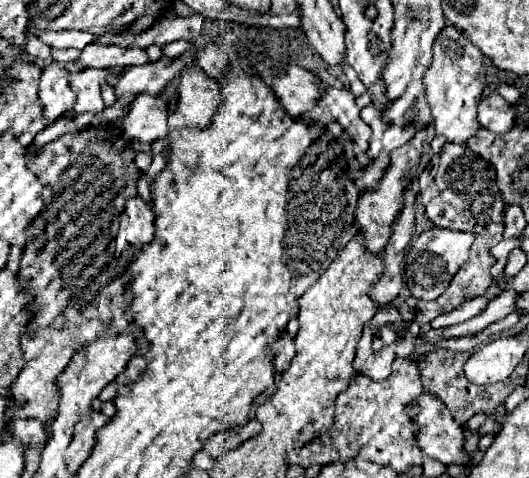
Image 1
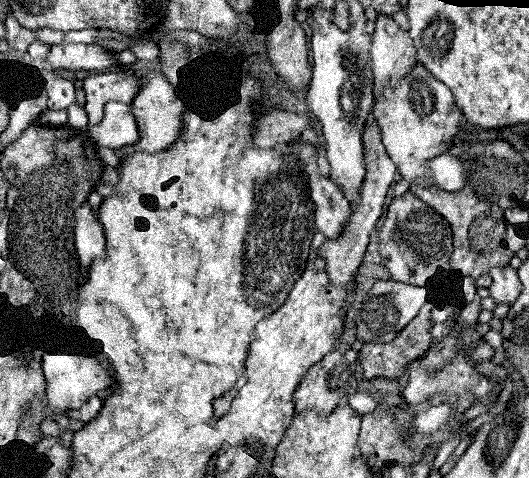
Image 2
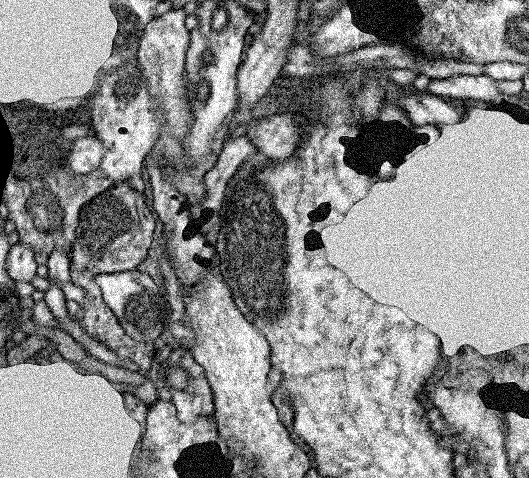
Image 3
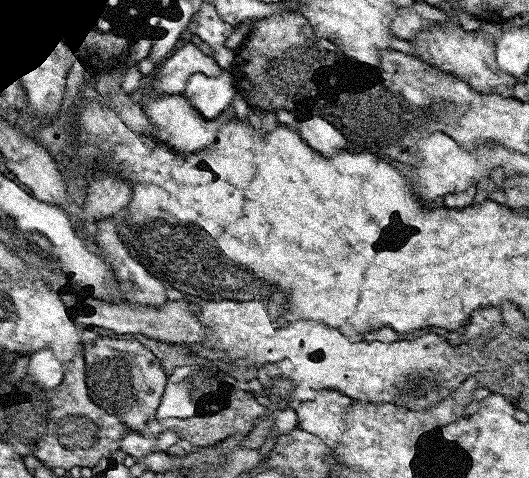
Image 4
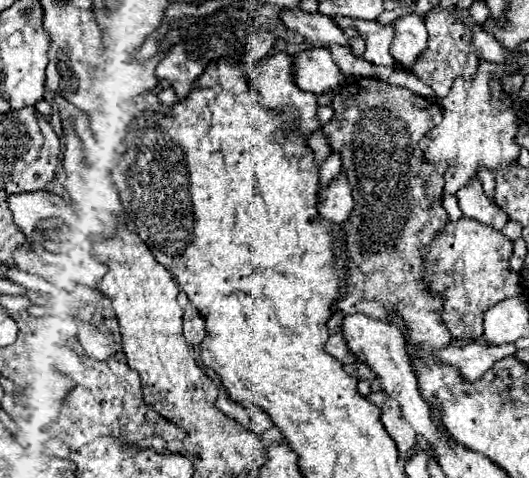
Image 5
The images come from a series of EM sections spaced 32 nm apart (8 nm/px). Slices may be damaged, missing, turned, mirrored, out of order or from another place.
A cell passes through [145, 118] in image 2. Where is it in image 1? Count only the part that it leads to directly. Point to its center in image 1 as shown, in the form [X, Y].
[199, 98]

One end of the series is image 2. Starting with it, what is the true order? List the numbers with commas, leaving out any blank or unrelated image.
2, 4, 3, 1, 5

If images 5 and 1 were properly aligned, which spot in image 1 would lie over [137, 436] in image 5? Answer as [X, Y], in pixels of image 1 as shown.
[337, 459]

